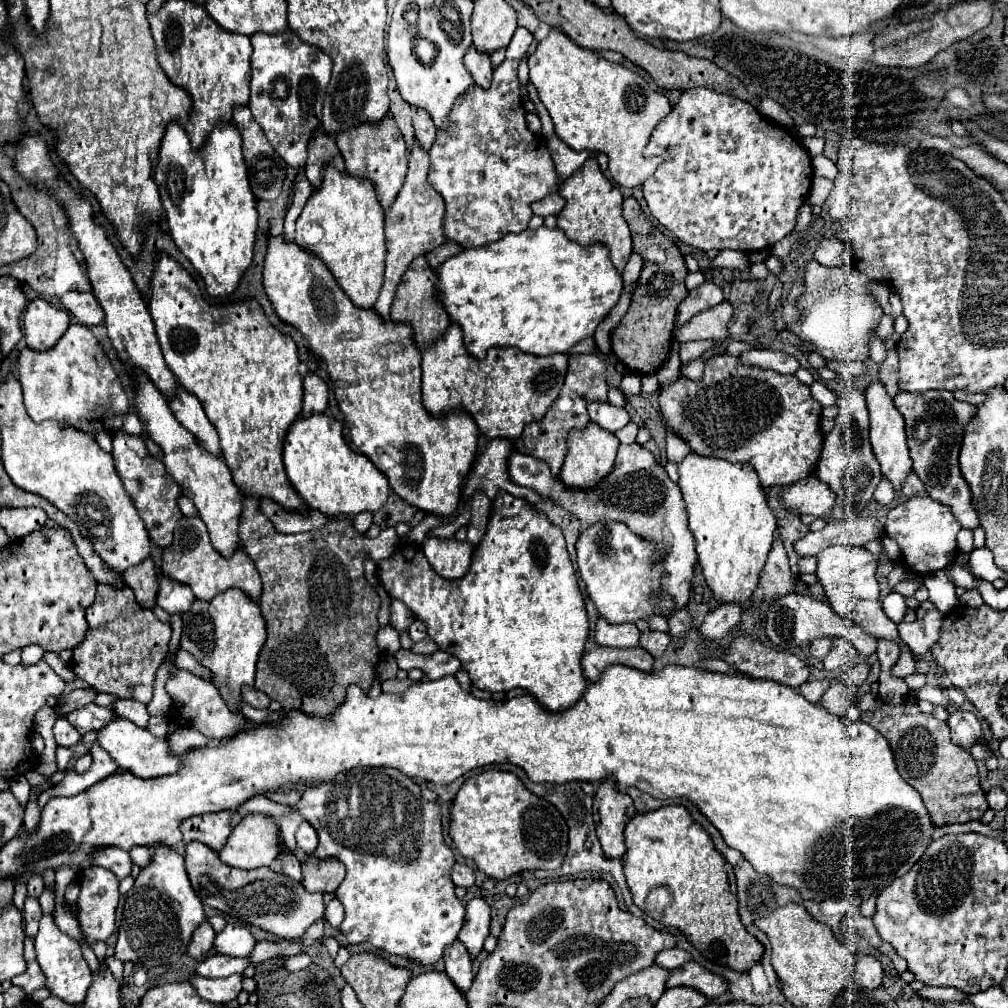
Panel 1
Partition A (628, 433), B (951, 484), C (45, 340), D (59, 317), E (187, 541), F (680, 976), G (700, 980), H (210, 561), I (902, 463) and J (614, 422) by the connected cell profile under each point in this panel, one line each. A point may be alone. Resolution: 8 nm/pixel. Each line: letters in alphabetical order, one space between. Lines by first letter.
A
B
C D
E H
F G
I
J

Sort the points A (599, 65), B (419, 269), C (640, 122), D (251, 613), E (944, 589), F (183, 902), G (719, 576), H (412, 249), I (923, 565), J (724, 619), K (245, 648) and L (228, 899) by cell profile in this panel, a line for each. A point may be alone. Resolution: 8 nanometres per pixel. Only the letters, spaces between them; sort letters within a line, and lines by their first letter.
A C
B
D K
E
F
G
H
I
J
L

